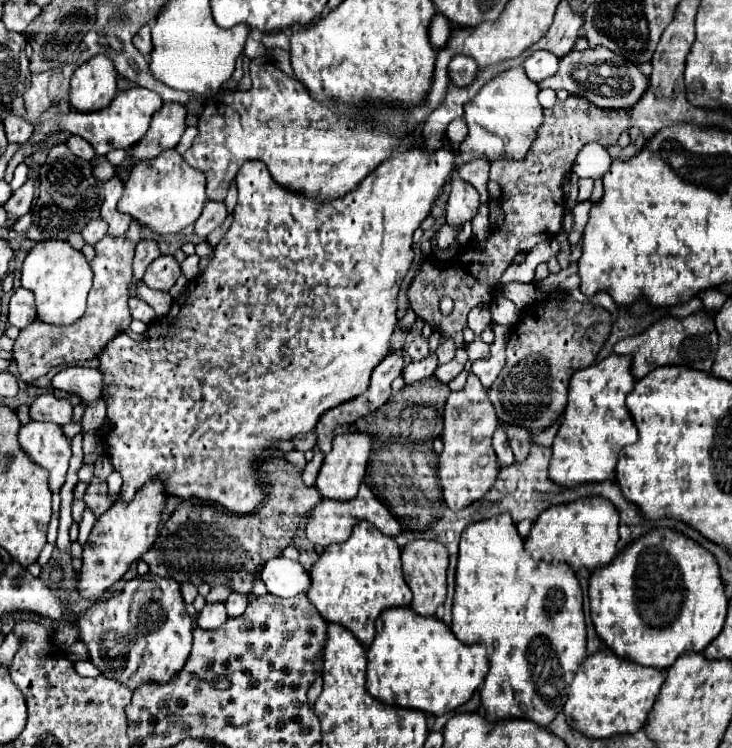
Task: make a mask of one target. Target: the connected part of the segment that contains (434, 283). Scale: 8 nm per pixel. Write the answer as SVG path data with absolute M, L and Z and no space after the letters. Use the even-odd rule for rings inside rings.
M570 95L564 101L564 107L564 113L560 111L548 115L546 111L546 119L538 129L538 139L532 143L526 159L498 159L492 163L490 179L502 187L500 207L504 209L504 223L498 229L492 229L482 243L464 245L462 251L448 263L438 263L436 259L426 257L408 287L412 311L426 321L432 331L440 333L440 339L456 339L456 347L466 345L466 341L460 343L460 339L464 339L462 331L466 327L468 311L476 305L490 305L494 301L494 287L512 259L518 253L528 253L536 243L552 239L562 229L566 201L562 185L576 161L578 151L590 141L610 147L630 127L628 109L604 111L586 99L578 99L578 95ZM442 297L450 297L456 303L448 317L444 317L438 309L438 301Z

